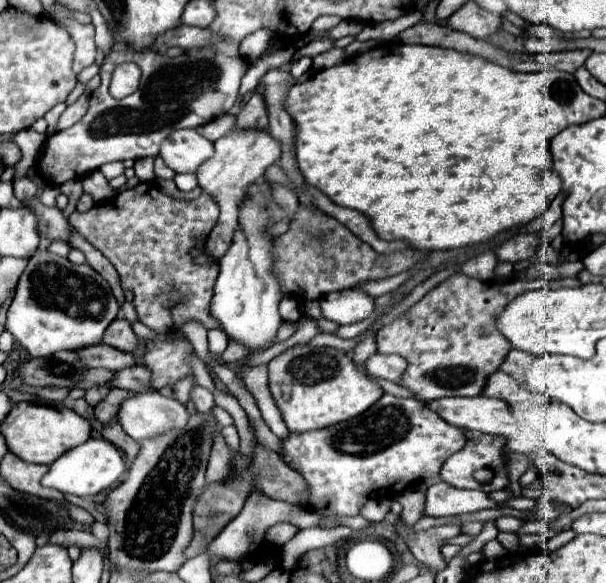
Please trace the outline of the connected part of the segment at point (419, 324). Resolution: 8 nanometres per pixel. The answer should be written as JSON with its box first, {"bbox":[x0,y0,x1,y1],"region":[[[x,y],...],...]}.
{"bbox":[377,272,559,402],"region":[[[457,272],[397,320],[383,326],[377,332],[377,350],[383,354],[393,352],[407,360],[407,370],[397,384],[411,390],[423,402],[443,396],[477,396],[481,394],[487,376],[499,368],[511,350],[507,340],[495,328],[497,312],[527,290],[555,286],[559,286],[559,282],[547,282],[543,278],[481,282]]]}

